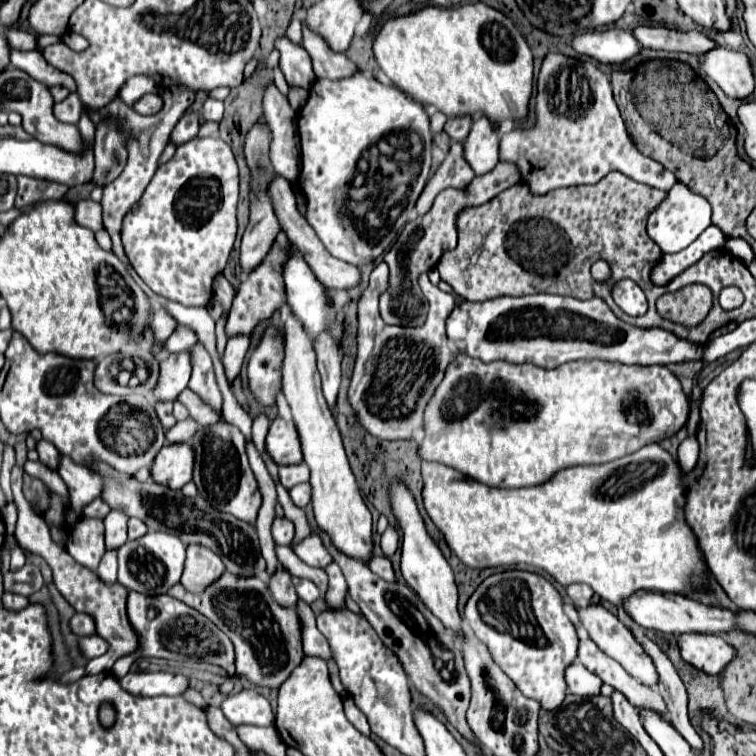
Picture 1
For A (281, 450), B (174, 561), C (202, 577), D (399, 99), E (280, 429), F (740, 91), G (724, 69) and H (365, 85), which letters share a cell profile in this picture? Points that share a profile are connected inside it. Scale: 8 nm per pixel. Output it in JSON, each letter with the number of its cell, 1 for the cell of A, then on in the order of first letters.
{"A":1,"B":2,"C":3,"D":4,"E":1,"F":5,"G":5,"H":4}

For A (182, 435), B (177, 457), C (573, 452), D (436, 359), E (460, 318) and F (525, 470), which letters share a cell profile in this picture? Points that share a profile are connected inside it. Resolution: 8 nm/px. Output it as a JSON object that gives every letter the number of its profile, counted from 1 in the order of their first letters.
{"A":1,"B":2,"C":3,"D":4,"E":5,"F":3}

